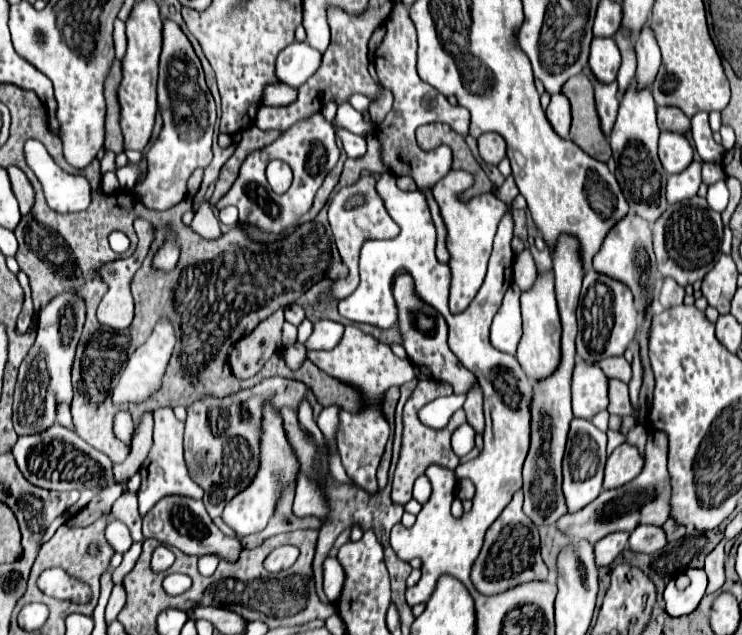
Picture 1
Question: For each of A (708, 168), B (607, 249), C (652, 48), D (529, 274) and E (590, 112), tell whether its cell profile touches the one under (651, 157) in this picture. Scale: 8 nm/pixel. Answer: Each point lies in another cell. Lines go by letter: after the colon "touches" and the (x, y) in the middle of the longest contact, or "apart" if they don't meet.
A: apart
B: touches (641, 217)
C: touches (640, 84)
D: apart
E: touches (610, 145)

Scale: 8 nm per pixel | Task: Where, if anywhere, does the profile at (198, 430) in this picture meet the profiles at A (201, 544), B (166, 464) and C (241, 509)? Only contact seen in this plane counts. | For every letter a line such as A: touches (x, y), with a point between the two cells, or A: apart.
A: touches (206, 509)
B: touches (186, 465)
C: touches (259, 457)

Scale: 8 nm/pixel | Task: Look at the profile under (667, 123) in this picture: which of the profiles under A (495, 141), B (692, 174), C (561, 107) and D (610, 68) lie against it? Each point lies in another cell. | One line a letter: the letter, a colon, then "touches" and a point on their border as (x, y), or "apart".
A: apart
B: apart
C: apart
D: apart

